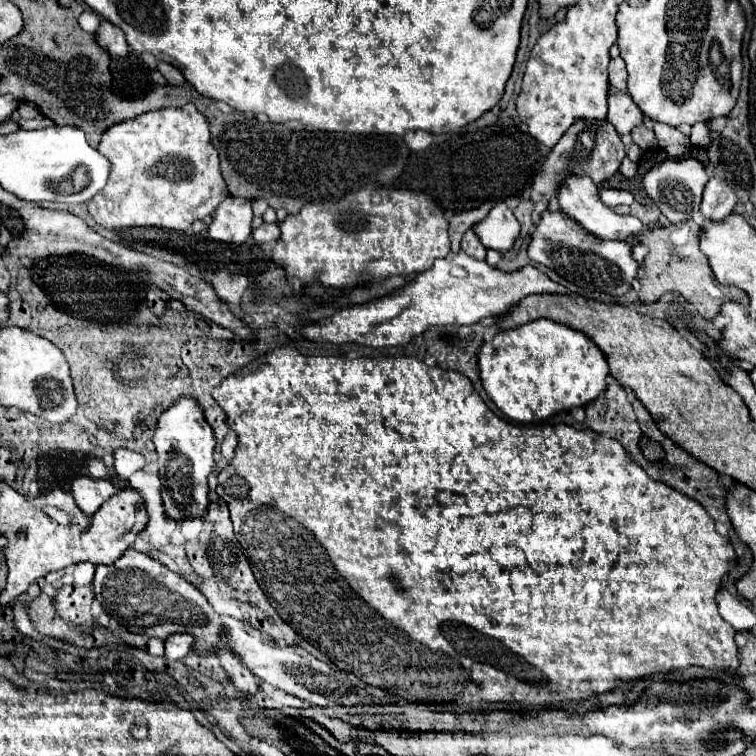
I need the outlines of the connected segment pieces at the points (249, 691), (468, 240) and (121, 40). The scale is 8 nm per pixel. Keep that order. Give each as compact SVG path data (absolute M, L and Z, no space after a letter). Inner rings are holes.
M220 653L220 661L222 661L222 667L226 669L230 681L234 683L236 691L240 691L246 697L254 697L258 691L256 677L252 677L252 673L248 673L248 669L244 669L244 665L240 665L240 661L236 661L236 657L232 657L232 653Z
M470 231L464 233L464 239L462 239L462 253L466 253L468 257L472 259L486 259L486 251L484 251L484 245L480 245L480 241L476 241L476 235Z
M108 21L100 23L100 27L96 31L96 41L102 49L106 49L110 55L116 55L116 57L126 57L130 51L122 29Z

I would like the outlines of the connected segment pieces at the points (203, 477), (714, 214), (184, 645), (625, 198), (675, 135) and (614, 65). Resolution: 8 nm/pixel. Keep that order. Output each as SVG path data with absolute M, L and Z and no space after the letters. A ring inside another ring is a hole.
M180 397L170 409L160 415L158 427L154 431L154 445L160 465L162 481L162 501L164 511L174 521L202 517L210 499L208 499L208 475L214 471L214 433L204 419L204 413L198 409L192 397Z
M710 177L700 205L702 215L706 219L724 219L728 213L732 213L734 205L736 205L736 193L728 187L728 183L718 177Z
M184 633L176 635L176 637L168 637L166 641L166 659L168 661L180 661L184 659L190 651L188 645L192 645L192 637L184 637Z
M602 189L602 191L600 191L600 197L602 197L602 201L604 201L608 207L632 205L632 203L634 203L634 195L628 193L628 191L622 191L622 189Z
M654 123L652 129L658 137L660 147L670 157L679 157L692 146L689 136L682 135L676 127L670 127L670 125L664 125L664 123Z
M612 59L610 61L610 83L618 89L626 89L624 83L626 83L626 65L622 59Z

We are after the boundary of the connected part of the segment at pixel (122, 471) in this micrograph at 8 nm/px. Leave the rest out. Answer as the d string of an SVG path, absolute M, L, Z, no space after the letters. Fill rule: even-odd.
M118 449L114 451L114 469L120 477L128 479L134 471L140 471L144 467L144 457L130 449Z

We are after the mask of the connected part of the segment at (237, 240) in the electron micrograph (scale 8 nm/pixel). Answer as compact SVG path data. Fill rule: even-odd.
M228 197L218 209L208 227L208 237L218 243L242 245L250 237L252 207L250 201L240 197Z

